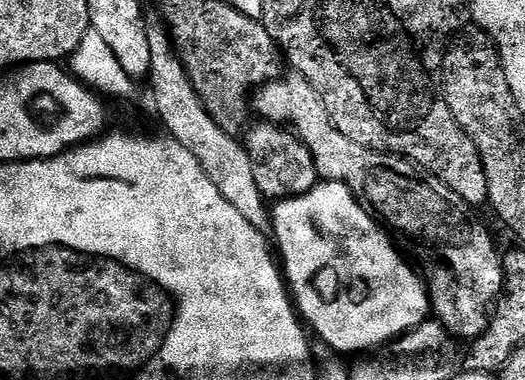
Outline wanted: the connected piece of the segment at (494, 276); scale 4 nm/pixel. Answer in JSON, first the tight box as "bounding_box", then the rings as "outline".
{"bounding_box":[253,72,505,340],"outline":[[[287,72],[278,80],[258,87],[253,96],[253,110],[254,113],[255,110],[259,113],[260,119],[290,128],[307,145],[309,152],[313,152],[315,167],[322,181],[340,182],[347,186],[361,208],[365,208],[367,215],[374,218],[408,255],[416,254],[421,261],[427,262],[425,285],[431,300],[430,313],[434,321],[440,322],[456,340],[474,340],[487,331],[493,311],[503,297],[505,262],[501,254],[499,258],[499,250],[495,247],[495,238],[491,235],[490,228],[475,215],[478,213],[467,205],[463,197],[453,192],[453,188],[432,178],[426,170],[420,170],[409,159],[400,158],[398,154],[379,154],[376,150],[349,140],[349,136],[345,136],[333,124],[329,112],[325,112],[325,104],[321,104],[321,96],[317,96],[303,74]]]}

